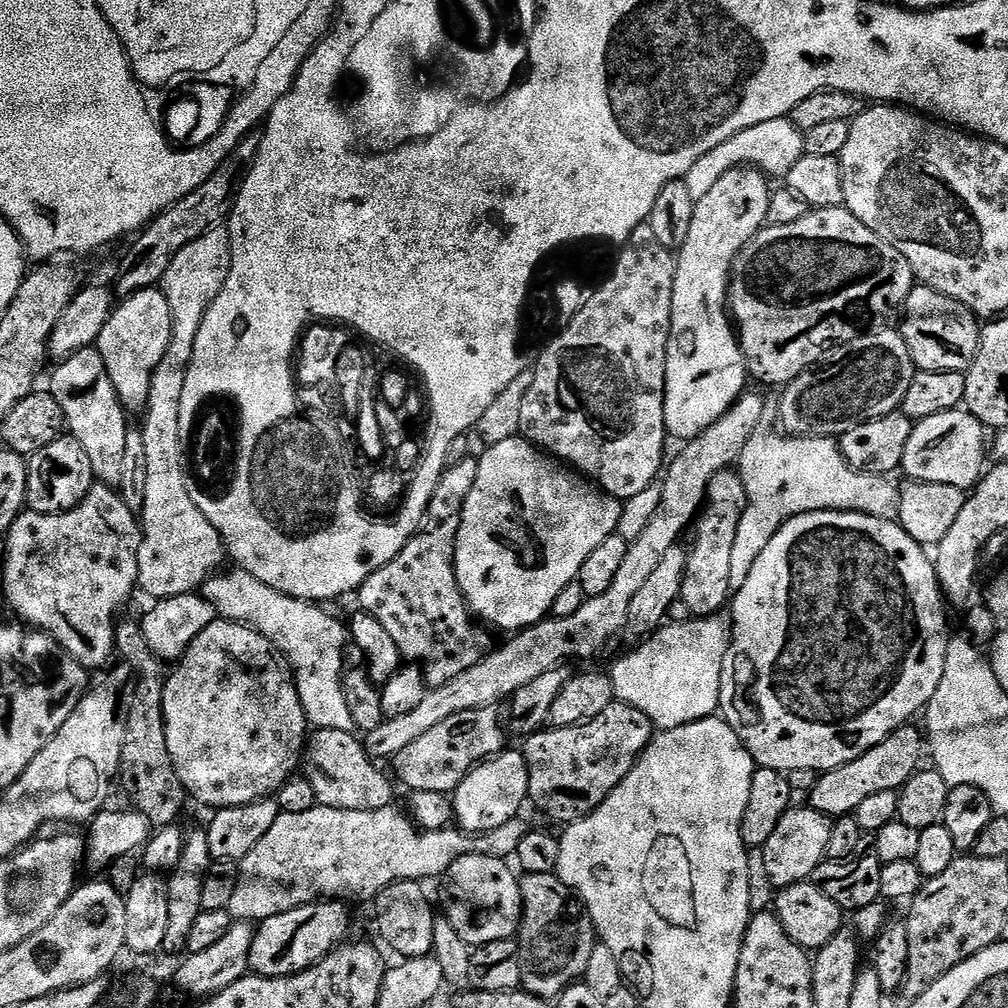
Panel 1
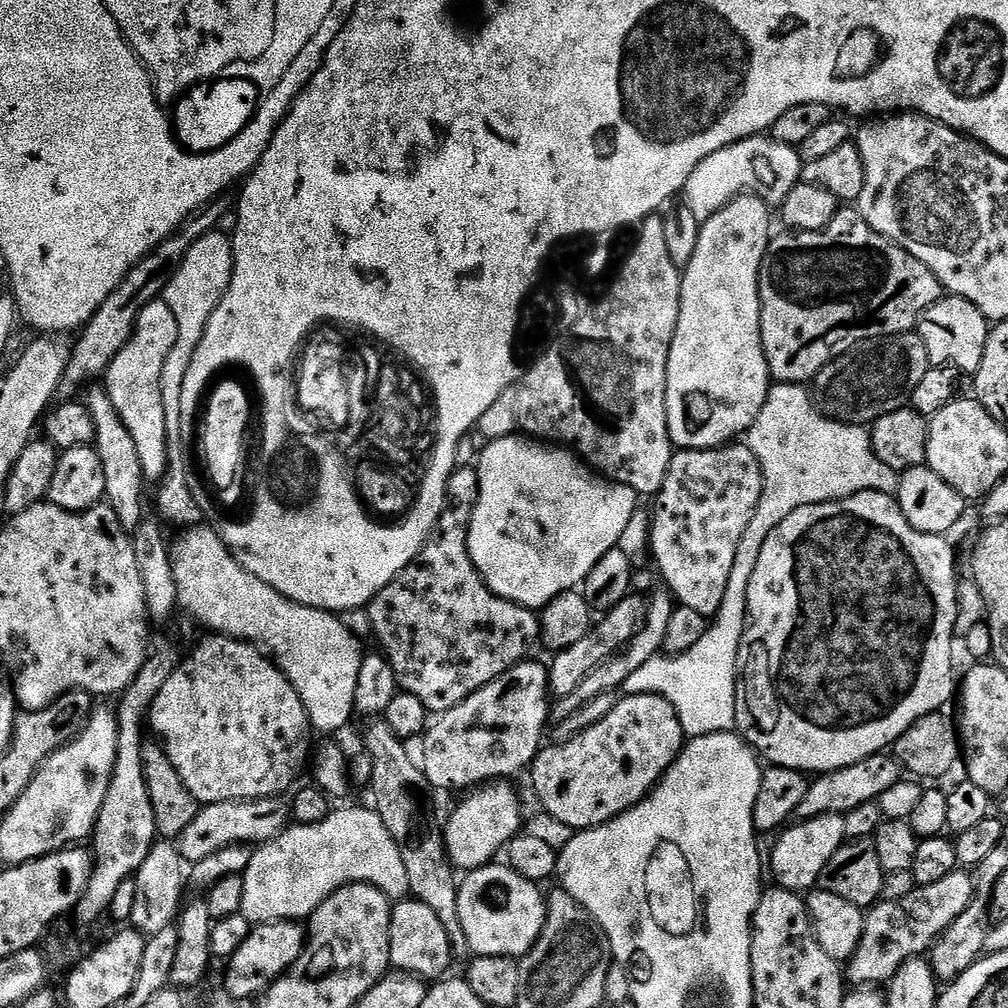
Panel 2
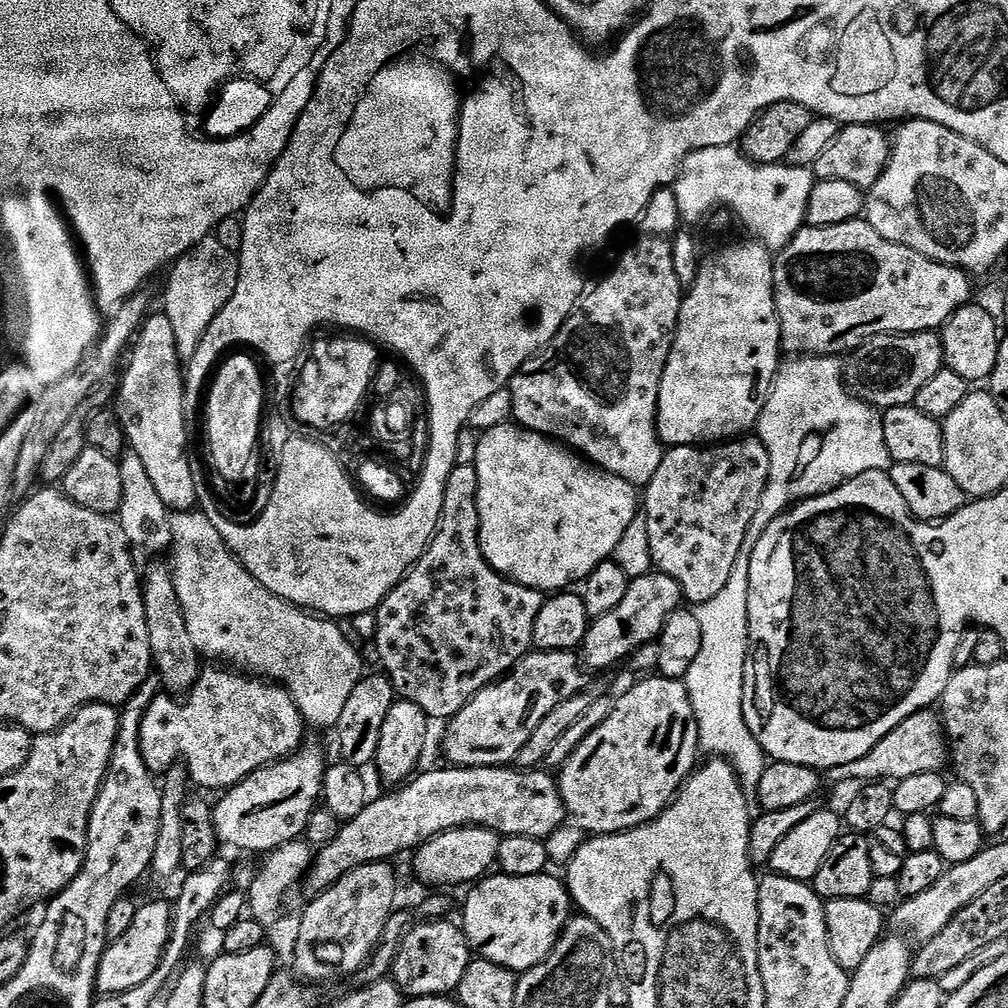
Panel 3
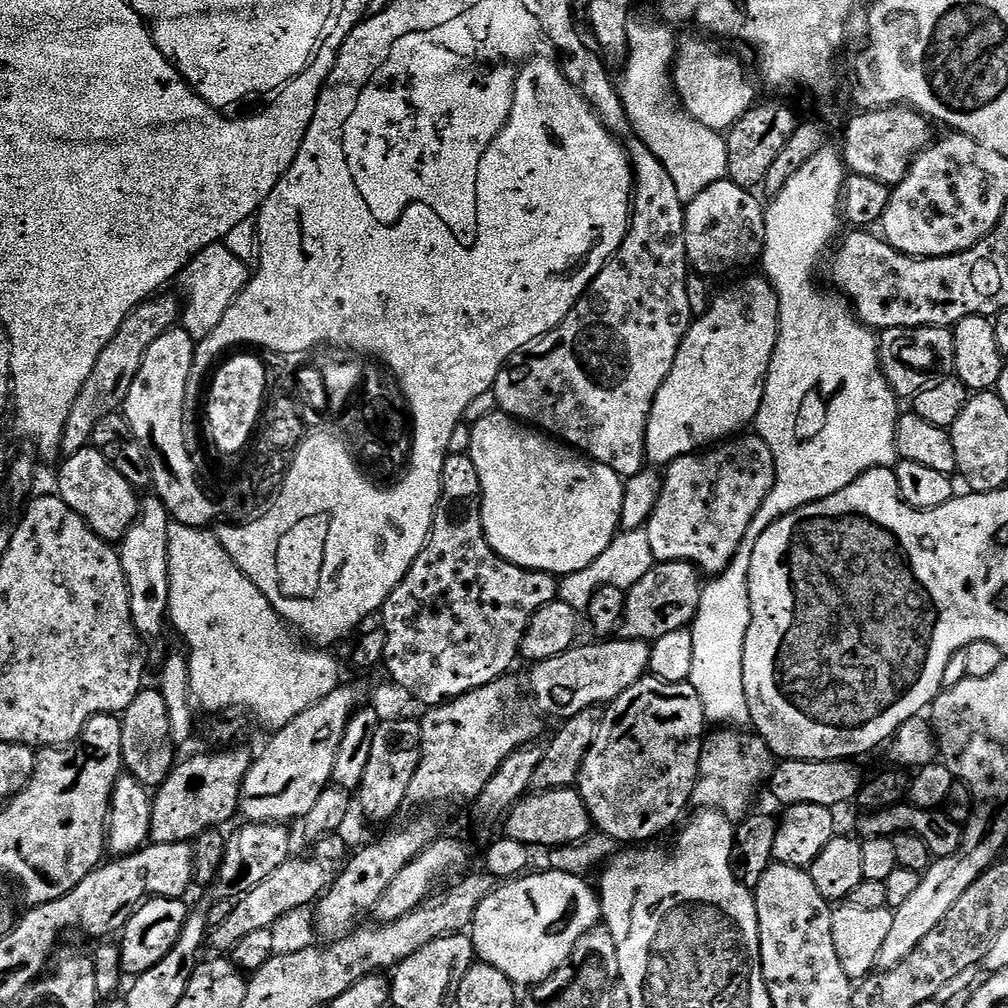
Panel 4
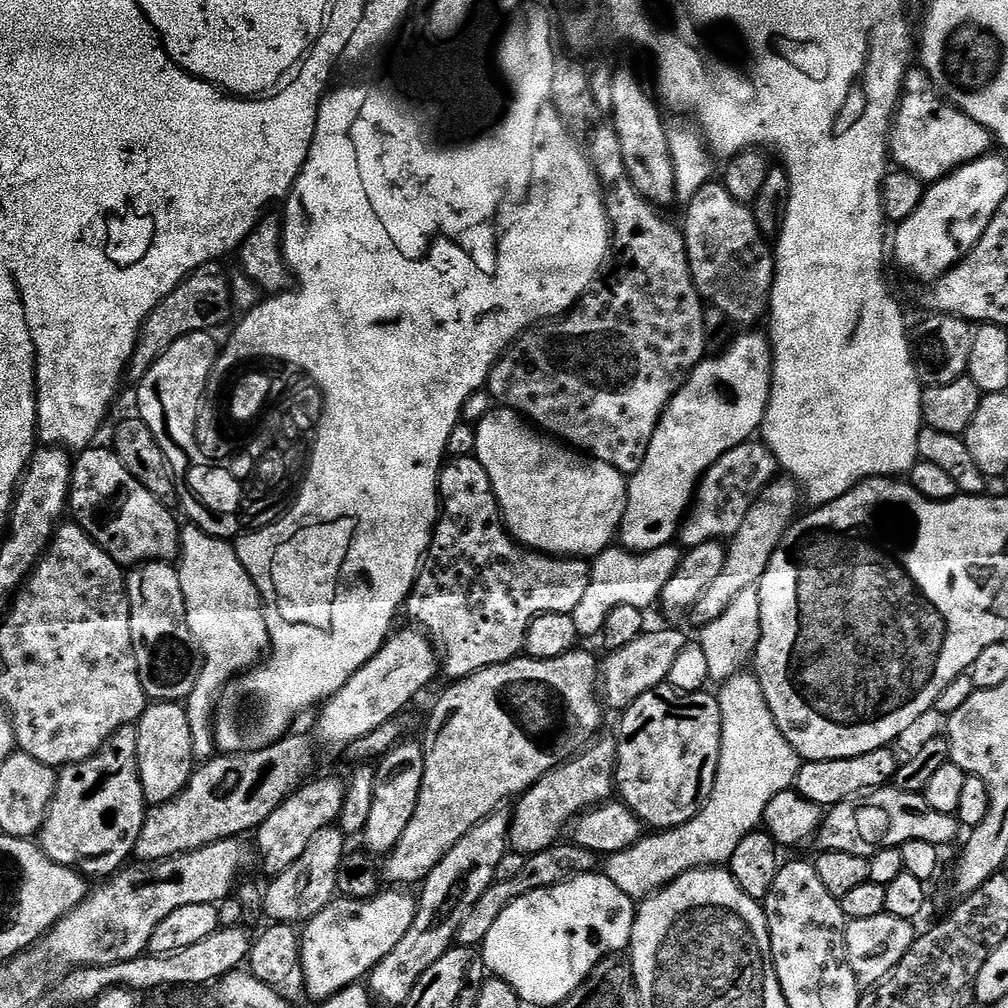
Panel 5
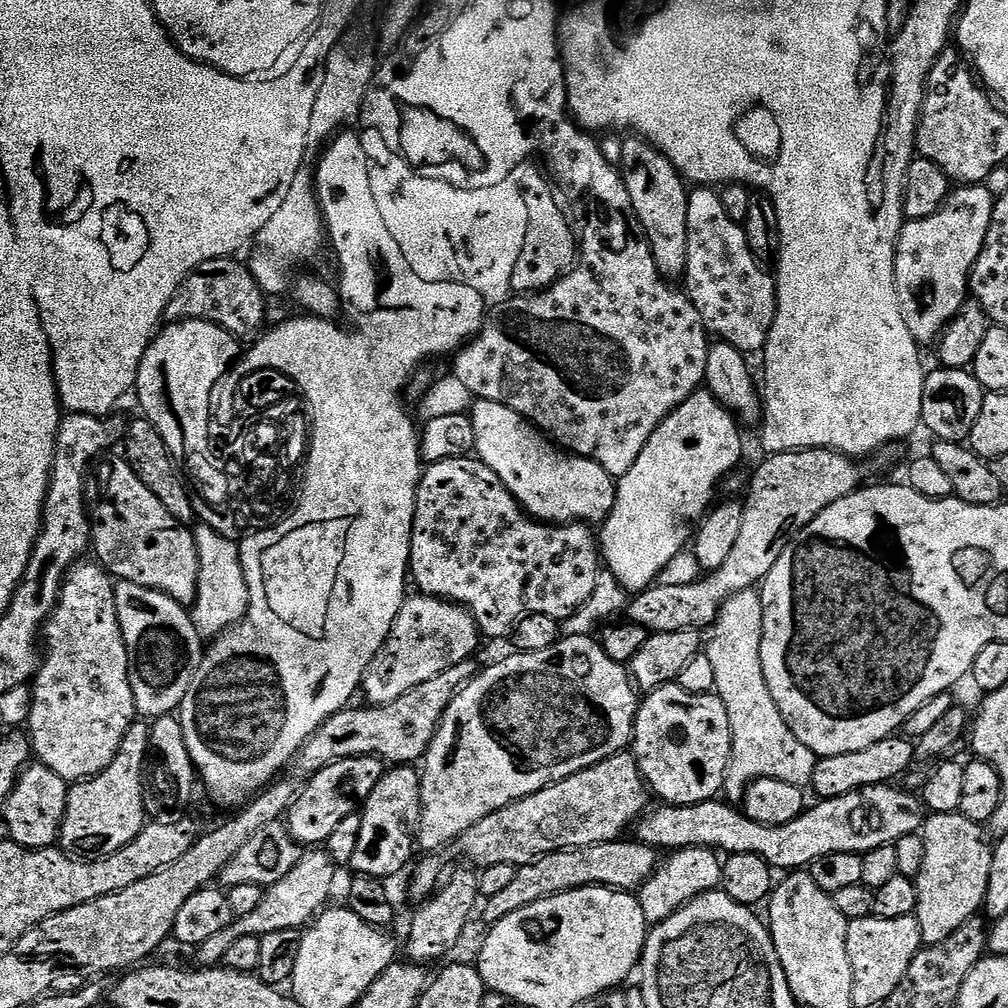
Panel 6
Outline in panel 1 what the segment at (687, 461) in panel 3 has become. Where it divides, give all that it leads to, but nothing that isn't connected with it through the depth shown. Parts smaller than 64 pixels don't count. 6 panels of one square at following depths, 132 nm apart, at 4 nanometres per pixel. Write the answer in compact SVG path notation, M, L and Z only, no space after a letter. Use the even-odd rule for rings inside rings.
M725 470L710 482L707 501L695 521L696 545L692 548L692 557L688 568L683 569L684 585L680 599L686 602L689 613L696 618L712 618L720 607L727 605L733 591L730 582L730 550L734 550L734 538L738 522L748 504L748 495L744 489L744 477L736 470Z

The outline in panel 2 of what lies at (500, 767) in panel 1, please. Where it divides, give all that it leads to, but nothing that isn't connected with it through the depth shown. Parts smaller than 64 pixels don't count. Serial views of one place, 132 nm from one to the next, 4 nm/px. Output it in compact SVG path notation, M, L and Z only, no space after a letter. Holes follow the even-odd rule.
M492 782L469 791L468 796L448 816L448 825L442 828L444 845L453 869L467 874L475 868L484 868L505 851L516 836L521 835L520 796L508 782Z

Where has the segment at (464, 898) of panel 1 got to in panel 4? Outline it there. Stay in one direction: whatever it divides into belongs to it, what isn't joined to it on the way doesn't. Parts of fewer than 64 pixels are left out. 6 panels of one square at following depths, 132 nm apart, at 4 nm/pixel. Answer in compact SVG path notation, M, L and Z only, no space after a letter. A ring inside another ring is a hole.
M543 871L536 872L533 876L524 874L517 879L501 883L472 915L470 935L477 957L483 963L494 966L494 970L502 970L502 974L506 974L506 978L510 978L518 986L535 986L550 979L572 957L576 943L585 934L593 931L602 920L597 889L593 885L591 888L584 876Z

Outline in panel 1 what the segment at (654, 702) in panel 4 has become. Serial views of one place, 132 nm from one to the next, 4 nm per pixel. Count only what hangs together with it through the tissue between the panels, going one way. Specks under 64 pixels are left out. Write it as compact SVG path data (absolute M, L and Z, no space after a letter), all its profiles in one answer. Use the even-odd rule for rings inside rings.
M614 702L604 714L587 724L573 728L545 727L523 741L524 761L528 763L528 795L531 803L537 804L552 820L561 820L561 825L576 823L583 816L589 816L602 801L632 773L632 767L640 759L645 748L654 739L654 726L629 704Z

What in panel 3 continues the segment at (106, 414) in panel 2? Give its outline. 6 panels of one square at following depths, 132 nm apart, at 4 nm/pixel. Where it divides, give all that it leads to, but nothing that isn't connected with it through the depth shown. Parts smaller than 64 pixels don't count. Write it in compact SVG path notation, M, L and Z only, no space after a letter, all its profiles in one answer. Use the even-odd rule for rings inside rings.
M131 450L125 451L124 455L119 457L118 463L122 474L122 506L118 519L126 534L126 542L128 549L131 550L132 560L135 561L137 567L145 568L171 549L172 513L169 512L166 502L162 502L162 497L158 495L154 482L150 482L146 466L142 462L142 458L138 458L138 454L134 454Z

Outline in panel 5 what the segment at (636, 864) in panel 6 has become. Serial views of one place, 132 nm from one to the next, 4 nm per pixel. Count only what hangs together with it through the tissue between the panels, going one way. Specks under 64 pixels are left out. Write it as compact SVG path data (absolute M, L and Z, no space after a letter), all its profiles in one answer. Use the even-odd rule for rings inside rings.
M557 842L551 848L531 853L522 870L519 870L514 878L509 881L496 880L485 892L480 893L480 899L467 909L466 915L461 919L460 927L456 929L455 943L468 946L471 945L471 940L483 941L484 935L488 933L488 927L498 918L498 914L509 900L516 900L535 888L548 888L552 884L558 884L562 880L569 879L570 874L591 873L592 860L594 860L593 853L571 842Z

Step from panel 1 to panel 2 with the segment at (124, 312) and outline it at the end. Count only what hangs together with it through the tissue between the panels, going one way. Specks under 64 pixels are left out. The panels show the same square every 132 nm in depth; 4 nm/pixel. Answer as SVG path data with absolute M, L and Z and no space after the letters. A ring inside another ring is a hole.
M164 299L152 300L138 314L130 342L118 350L118 358L110 362L102 377L110 402L122 418L122 426L130 430L130 439L138 449L145 481L159 482L168 470L168 435L166 434L166 406L162 406L162 366L178 339L178 321Z

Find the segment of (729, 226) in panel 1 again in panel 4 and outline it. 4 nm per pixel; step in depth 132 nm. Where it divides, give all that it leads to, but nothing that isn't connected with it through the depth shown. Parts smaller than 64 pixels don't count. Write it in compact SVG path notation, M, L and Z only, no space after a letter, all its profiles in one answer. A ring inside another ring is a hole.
M757 274L750 277L741 288L732 288L721 296L713 295L706 314L693 319L678 350L678 358L674 358L674 366L666 382L662 382L650 410L644 447L649 465L673 464L678 458L735 437L744 430L739 428L744 428L747 424L749 427L755 421L762 406L764 384L768 380L768 367L774 354L776 336L780 333L779 305L772 285L763 275Z

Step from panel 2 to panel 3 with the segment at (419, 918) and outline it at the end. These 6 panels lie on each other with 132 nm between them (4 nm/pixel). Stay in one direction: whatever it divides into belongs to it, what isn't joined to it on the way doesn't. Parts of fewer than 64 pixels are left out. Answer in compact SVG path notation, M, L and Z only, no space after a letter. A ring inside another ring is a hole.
M441 918L413 923L401 940L390 976L405 997L446 996L455 993L458 982L462 982L462 974L466 974L466 966L473 960L474 953L468 947L463 927L450 921Z

